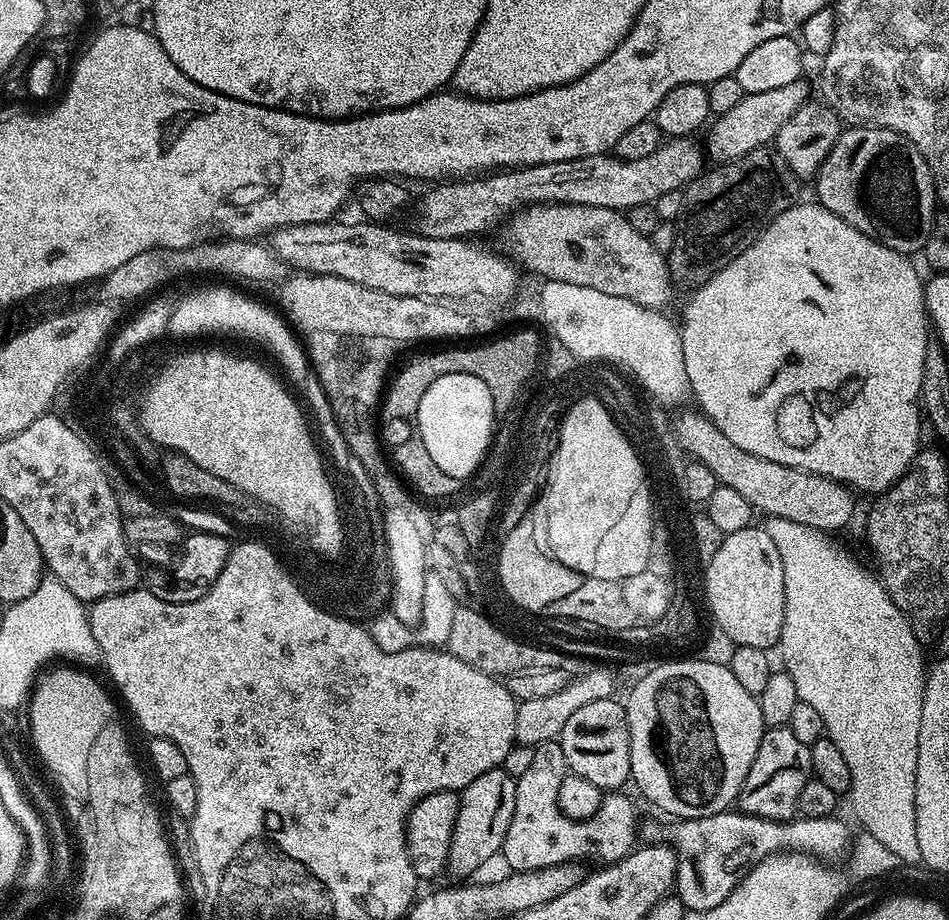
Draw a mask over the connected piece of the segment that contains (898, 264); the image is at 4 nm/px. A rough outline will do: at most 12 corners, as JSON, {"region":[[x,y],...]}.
{"region":[[797,202],[689,295],[734,446],[883,494],[921,451],[911,259]]}

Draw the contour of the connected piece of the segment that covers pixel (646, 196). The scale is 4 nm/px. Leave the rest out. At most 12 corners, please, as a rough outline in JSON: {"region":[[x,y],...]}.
{"region":[[692,138],[440,182],[421,236],[472,238],[529,204],[627,210],[705,171]]}

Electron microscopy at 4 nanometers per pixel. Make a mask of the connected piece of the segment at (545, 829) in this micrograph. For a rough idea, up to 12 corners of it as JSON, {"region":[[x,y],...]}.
{"region":[[559,739],[516,780],[502,857],[511,871],[626,859],[636,808],[575,820],[560,809]]}

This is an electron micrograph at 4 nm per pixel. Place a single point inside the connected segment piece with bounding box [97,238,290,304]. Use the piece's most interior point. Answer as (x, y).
(248, 259)

